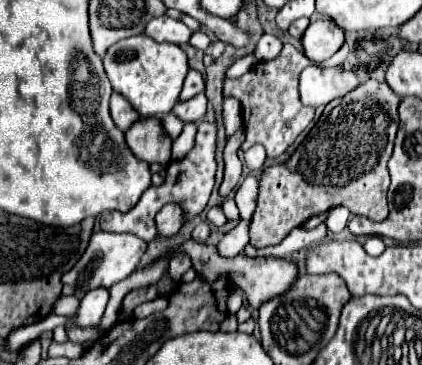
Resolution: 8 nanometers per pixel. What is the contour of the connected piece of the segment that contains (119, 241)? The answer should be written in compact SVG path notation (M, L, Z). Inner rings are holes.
M97 231L91 235L89 247L81 255L81 259L75 263L75 267L63 275L63 283L69 283L75 289L83 289L83 291L89 291L95 287L109 289L111 285L129 277L137 269L139 259L143 257L145 251L147 251L147 241L137 239L137 235L113 235L113 233Z

